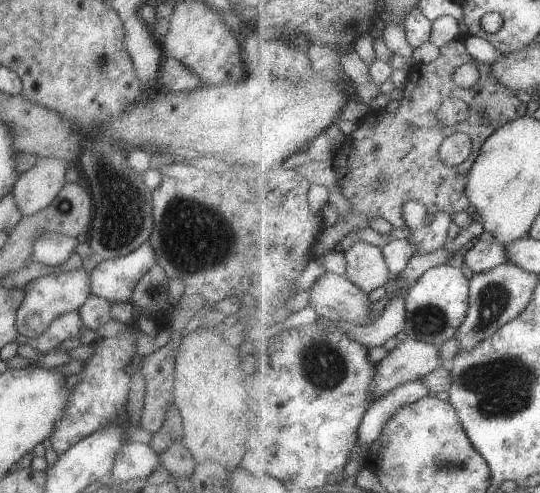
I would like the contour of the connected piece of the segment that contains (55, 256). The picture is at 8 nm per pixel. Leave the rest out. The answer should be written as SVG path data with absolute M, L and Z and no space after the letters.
M42 234L33 246L33 261L42 265L62 265L76 251L78 240L64 234Z

